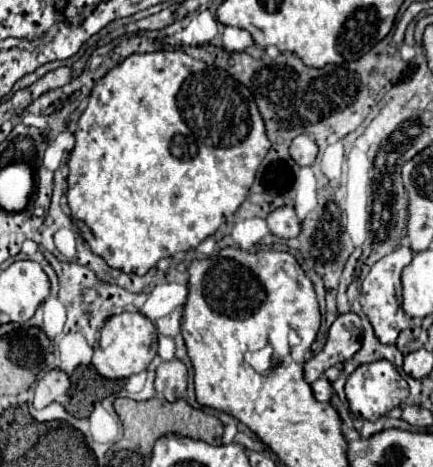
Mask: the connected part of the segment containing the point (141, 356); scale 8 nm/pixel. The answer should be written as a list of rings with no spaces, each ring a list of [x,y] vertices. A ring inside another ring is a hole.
[[[123,311],[111,319],[101,329],[99,347],[93,355],[93,367],[105,379],[127,379],[133,373],[145,371],[157,355],[157,329],[151,319],[141,313]]]

